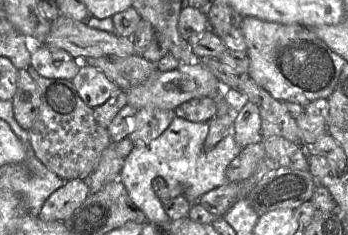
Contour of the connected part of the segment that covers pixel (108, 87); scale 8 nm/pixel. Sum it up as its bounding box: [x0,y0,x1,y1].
[71,61,119,109]

